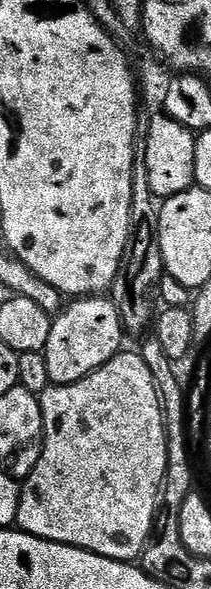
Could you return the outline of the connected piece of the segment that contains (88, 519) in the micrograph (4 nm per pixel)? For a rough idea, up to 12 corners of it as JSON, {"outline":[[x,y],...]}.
{"outline":[[152,370],[40,395],[16,527],[121,563],[166,482]]}

